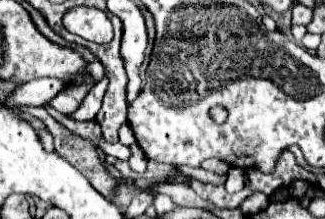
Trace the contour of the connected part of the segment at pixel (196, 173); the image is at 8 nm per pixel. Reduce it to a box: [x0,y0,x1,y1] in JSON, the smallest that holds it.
[175,166,228,185]

